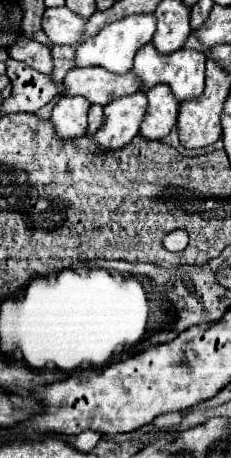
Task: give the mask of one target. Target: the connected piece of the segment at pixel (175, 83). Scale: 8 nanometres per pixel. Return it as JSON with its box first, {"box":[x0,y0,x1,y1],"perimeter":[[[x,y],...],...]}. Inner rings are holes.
{"box":[130,44,206,102],"perimeter":[[[148,44],[138,50],[130,72],[136,74],[140,80],[140,92],[148,92],[158,84],[166,84],[170,86],[178,102],[186,102],[186,100],[198,98],[204,92],[204,64],[206,64],[206,56],[198,50],[176,50],[164,56],[164,54],[158,54],[152,44]]]}

